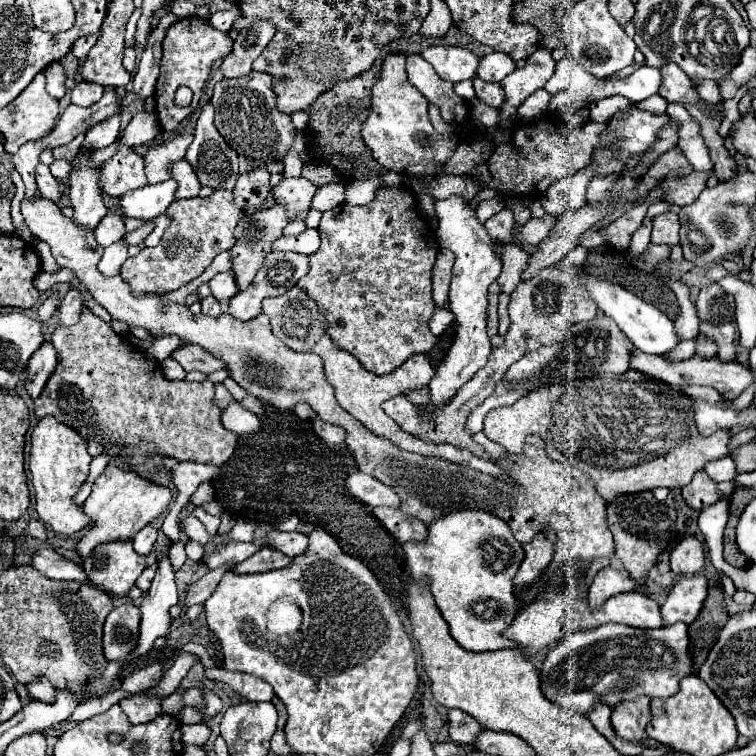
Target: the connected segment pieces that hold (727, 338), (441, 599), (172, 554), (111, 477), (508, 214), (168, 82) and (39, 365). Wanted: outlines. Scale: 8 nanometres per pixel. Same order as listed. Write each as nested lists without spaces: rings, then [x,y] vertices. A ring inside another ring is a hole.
[[[701,322],[701,334],[713,338],[719,346],[717,358],[731,362],[735,360],[735,326],[731,322],[721,324],[721,326],[711,326],[707,322]]]
[[[479,510],[451,512],[451,514],[441,516],[429,526],[429,536],[425,542],[403,544],[403,550],[407,554],[407,566],[411,570],[411,576],[413,578],[427,576],[431,580],[431,594],[437,602],[437,608],[441,610],[443,618],[449,624],[451,636],[459,642],[459,646],[471,652],[517,648],[515,642],[505,640],[503,632],[505,628],[511,626],[511,622],[519,614],[519,602],[515,598],[513,576],[517,574],[517,566],[523,562],[525,554],[523,554],[521,544],[511,534],[509,524],[505,524],[497,516],[491,516]]]
[[[177,542],[169,548],[169,562],[173,566],[173,572],[177,572],[183,564],[185,564],[187,556],[185,556],[185,544],[183,542]]]
[[[117,462],[107,464],[103,474],[95,480],[87,502],[83,504],[83,510],[87,512],[87,516],[95,518],[95,524],[81,538],[81,542],[77,546],[77,554],[81,558],[85,558],[101,542],[133,538],[135,532],[139,532],[143,526],[147,526],[153,518],[157,518],[169,506],[171,498],[173,498],[173,492],[167,486],[159,486],[159,484],[139,476],[133,468],[127,468],[127,464],[117,464]]]
[[[501,210],[495,216],[491,216],[485,222],[485,228],[493,242],[511,242],[511,230],[513,230],[513,212],[511,210]]]
[[[197,16],[181,18],[177,20],[165,34],[163,40],[163,58],[161,58],[161,76],[157,80],[157,90],[155,90],[155,102],[157,102],[157,118],[161,122],[163,130],[175,130],[191,112],[197,110],[199,98],[203,92],[203,86],[211,74],[211,68],[215,60],[225,58],[233,48],[233,40],[229,34],[215,30],[207,20],[201,20]],[[179,86],[189,86],[193,90],[193,100],[187,108],[175,106],[175,90]]]
[[[43,342],[41,348],[31,356],[27,364],[27,382],[23,382],[33,400],[41,394],[43,386],[47,384],[47,378],[55,370],[55,364],[57,364],[57,354],[53,344]]]

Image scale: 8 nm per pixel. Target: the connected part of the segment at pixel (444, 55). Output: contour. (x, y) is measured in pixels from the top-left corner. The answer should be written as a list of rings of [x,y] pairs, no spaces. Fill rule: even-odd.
[[[429,46],[421,56],[435,68],[435,72],[449,82],[475,78],[477,56],[461,46]]]

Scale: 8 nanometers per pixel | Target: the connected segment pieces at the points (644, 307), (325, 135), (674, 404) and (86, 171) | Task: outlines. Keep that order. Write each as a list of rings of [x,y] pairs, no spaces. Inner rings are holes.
[[[575,246],[567,256],[563,256],[563,262],[569,260],[569,262],[573,262],[579,268],[579,276],[583,276],[587,280],[587,290],[589,290],[591,298],[597,302],[597,306],[603,310],[603,314],[611,316],[617,322],[619,330],[631,340],[631,344],[635,348],[639,348],[639,350],[643,350],[647,354],[667,354],[681,342],[681,338],[675,332],[673,322],[661,310],[657,310],[655,306],[651,306],[647,302],[643,302],[639,296],[635,296],[633,292],[629,292],[629,290],[625,290],[625,288],[617,286],[617,284],[603,282],[603,280],[599,280],[595,276],[585,274],[583,272],[585,258],[587,258],[587,248]]]
[[[381,56],[379,60],[375,60],[375,64],[367,70],[361,72],[355,78],[343,80],[339,84],[335,84],[329,92],[323,92],[309,108],[309,142],[307,142],[307,150],[309,156],[315,162],[325,162],[331,164],[339,176],[343,180],[365,180],[365,178],[375,178],[375,176],[383,176],[383,172],[387,172],[387,168],[383,168],[371,154],[371,150],[367,148],[367,144],[361,138],[361,128],[363,122],[369,114],[369,106],[371,106],[371,86],[375,82],[375,78],[379,76],[381,64],[383,64]],[[313,134],[313,140],[311,140]]]
[[[627,370],[619,376],[603,374],[597,378],[565,382],[559,386],[541,386],[539,390],[529,392],[517,400],[511,408],[491,410],[485,418],[483,432],[489,440],[501,444],[511,454],[519,454],[523,450],[527,434],[539,434],[545,440],[547,454],[557,462],[571,464],[589,474],[597,492],[607,502],[621,494],[655,490],[659,486],[683,488],[683,484],[689,484],[693,474],[703,470],[707,462],[727,456],[727,444],[731,440],[727,430],[719,430],[709,438],[701,436],[695,430],[689,400],[683,398],[679,390],[673,390],[667,384],[643,376],[635,370]]]
[[[81,150],[75,158],[75,164],[81,166],[81,170],[73,172],[73,184],[69,188],[69,198],[73,206],[73,222],[85,230],[93,230],[99,220],[107,214],[107,208],[103,204],[101,188],[97,184],[99,168],[89,168],[87,158],[89,150]]]

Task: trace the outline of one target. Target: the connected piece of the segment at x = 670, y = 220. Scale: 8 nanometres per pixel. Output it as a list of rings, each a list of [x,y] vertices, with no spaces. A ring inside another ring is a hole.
[[[675,212],[659,214],[651,222],[653,222],[653,230],[651,230],[653,244],[667,244],[671,248],[679,244],[679,218]]]

